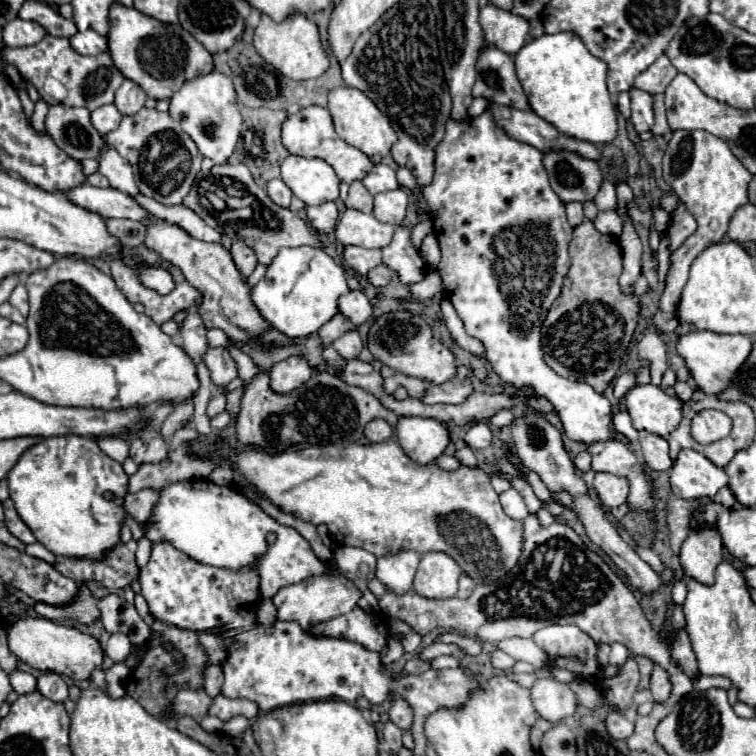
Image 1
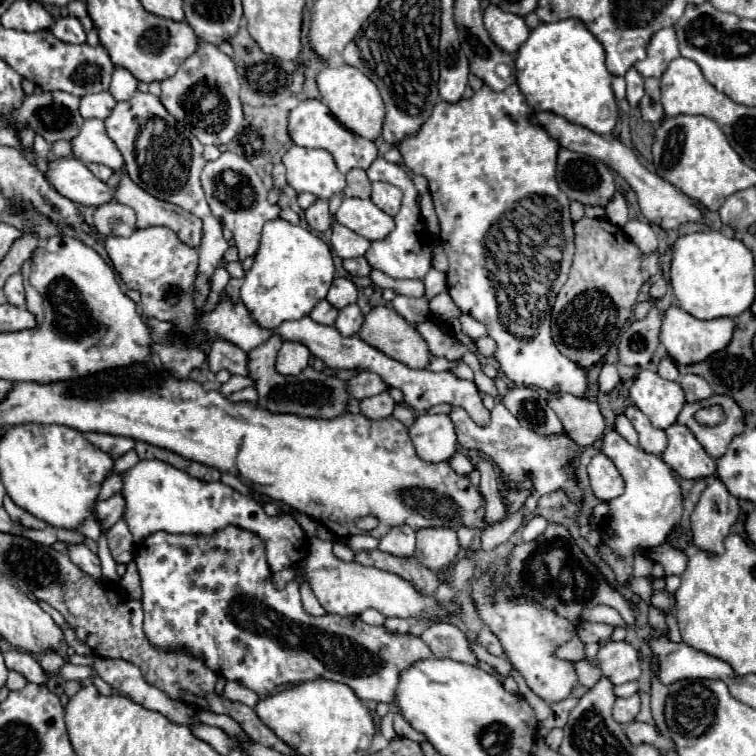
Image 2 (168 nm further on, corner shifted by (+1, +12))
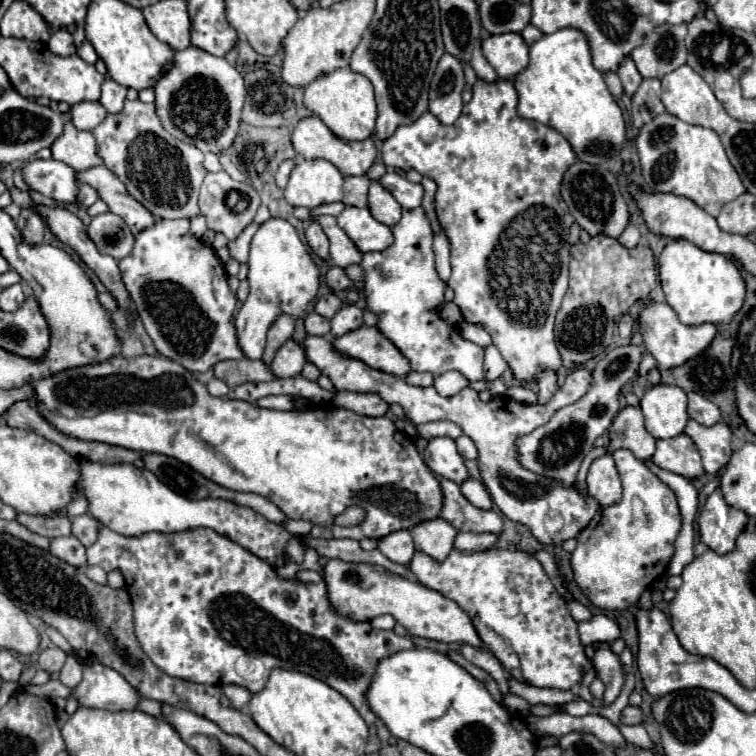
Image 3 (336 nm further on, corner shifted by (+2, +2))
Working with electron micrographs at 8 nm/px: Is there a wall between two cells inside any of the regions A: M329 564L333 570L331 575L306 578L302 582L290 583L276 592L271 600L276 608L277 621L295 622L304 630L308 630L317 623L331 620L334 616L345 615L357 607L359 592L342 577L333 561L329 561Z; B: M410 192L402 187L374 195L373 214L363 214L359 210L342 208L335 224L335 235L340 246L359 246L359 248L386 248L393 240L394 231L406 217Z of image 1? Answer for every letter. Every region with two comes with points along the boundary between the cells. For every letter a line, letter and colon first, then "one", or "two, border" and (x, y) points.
A: one
B: two, border (373, 214), (378, 220), (393, 223), (396, 226)

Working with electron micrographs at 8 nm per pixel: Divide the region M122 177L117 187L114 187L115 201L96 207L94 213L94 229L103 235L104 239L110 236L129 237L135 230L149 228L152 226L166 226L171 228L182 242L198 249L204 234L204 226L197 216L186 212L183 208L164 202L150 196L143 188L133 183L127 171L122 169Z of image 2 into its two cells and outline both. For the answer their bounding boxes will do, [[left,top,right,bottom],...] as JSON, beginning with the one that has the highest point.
[[113,169,204,249],[94,201,136,237]]

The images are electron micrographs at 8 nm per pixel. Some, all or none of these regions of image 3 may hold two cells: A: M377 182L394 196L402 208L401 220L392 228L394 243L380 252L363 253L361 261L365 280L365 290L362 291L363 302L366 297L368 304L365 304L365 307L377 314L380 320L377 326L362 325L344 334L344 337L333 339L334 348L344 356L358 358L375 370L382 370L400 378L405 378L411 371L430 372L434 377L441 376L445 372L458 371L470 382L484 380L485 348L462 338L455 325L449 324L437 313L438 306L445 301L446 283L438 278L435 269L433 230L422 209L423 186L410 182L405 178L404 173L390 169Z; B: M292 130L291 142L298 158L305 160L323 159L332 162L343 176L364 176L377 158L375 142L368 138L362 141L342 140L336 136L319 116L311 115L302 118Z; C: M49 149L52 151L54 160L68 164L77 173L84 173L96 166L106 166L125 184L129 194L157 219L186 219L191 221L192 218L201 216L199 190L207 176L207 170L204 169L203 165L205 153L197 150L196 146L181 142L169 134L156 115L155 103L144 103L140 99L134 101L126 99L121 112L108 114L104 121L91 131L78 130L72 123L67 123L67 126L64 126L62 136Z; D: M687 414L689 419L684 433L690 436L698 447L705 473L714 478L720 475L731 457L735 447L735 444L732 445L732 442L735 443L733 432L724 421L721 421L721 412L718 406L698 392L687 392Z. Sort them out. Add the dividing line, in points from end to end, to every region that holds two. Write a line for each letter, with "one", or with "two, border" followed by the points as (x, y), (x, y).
A: two, border (376, 327), (407, 359), (412, 370)
B: one
C: two, border (91, 130), (97, 153), (103, 160), (103, 165)
D: two, border (689, 419), (695, 419), (703, 425), (711, 425), (720, 421)

